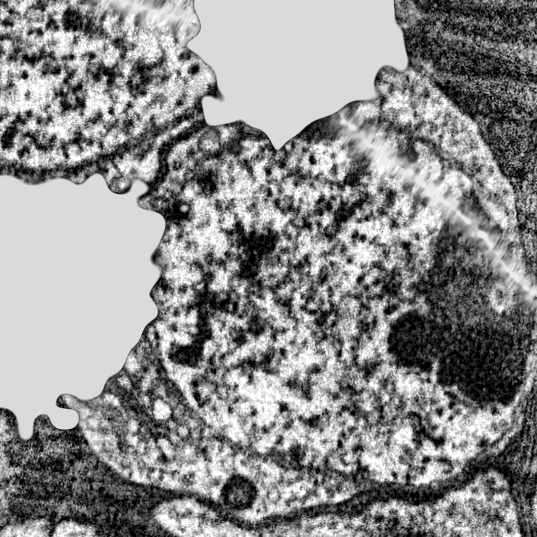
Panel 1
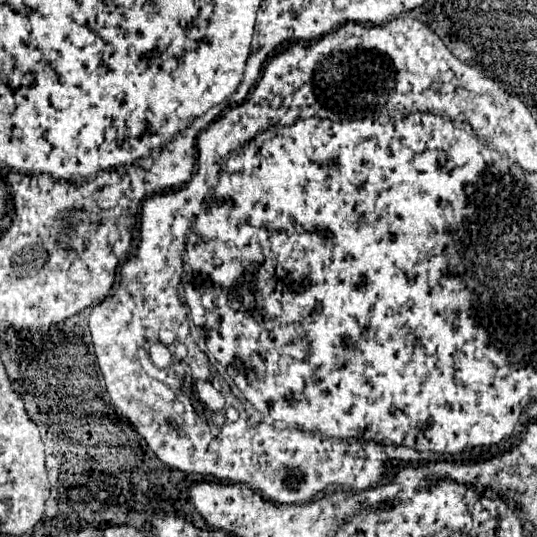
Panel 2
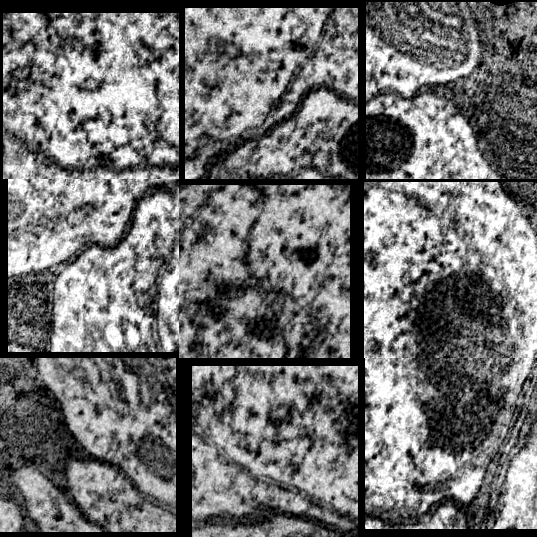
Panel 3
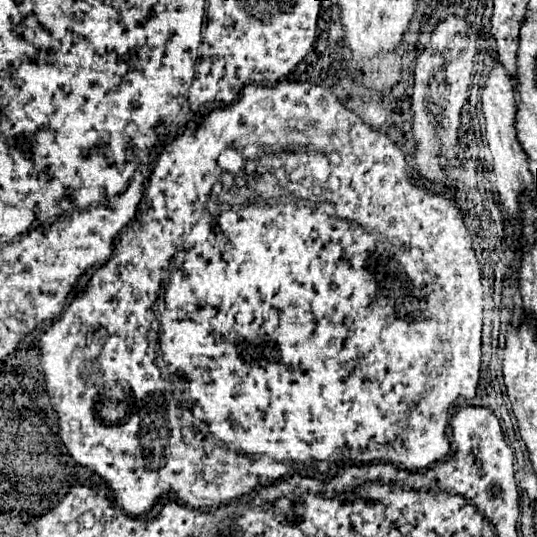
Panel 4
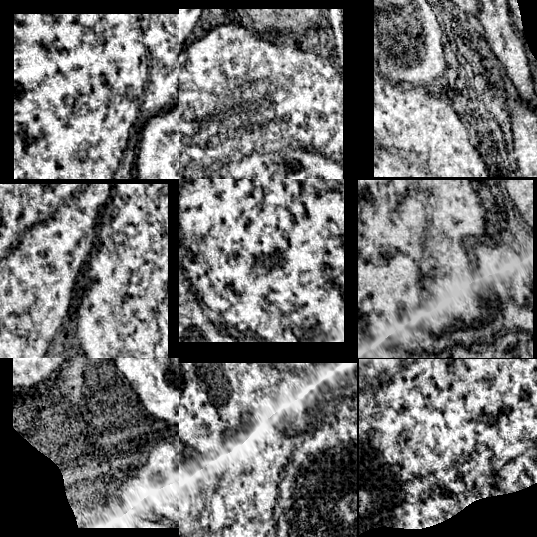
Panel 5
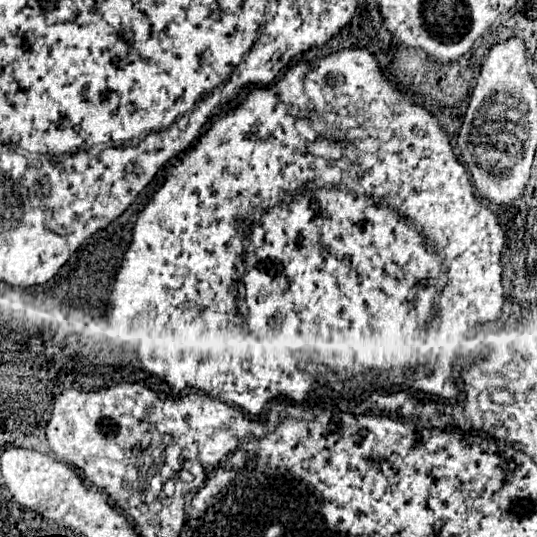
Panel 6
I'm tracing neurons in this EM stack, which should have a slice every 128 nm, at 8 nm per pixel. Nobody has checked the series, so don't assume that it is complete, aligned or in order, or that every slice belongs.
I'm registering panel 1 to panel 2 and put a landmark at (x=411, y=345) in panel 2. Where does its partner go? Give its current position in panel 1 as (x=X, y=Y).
(x=367, y=369)

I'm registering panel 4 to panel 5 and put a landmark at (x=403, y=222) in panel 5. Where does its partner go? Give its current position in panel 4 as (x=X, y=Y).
(x=392, y=337)

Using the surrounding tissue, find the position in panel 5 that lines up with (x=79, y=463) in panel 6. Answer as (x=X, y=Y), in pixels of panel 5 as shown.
(x=158, y=511)

